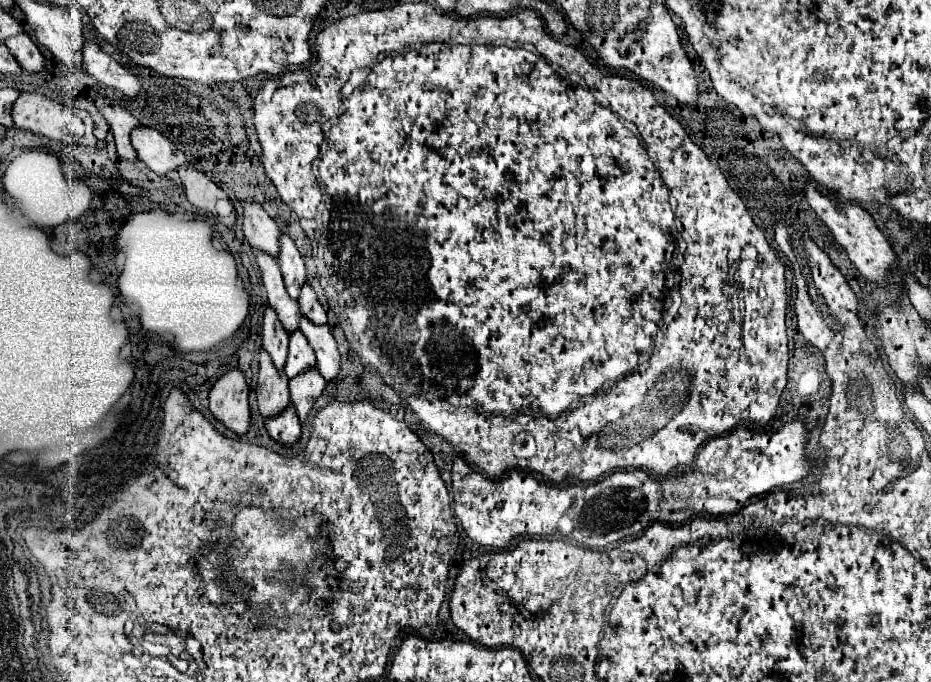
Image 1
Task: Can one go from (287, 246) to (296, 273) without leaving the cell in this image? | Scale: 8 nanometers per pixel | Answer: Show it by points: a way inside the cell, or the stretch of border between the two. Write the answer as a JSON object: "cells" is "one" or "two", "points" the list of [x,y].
{"cells":"one","points":[[291,268]]}

